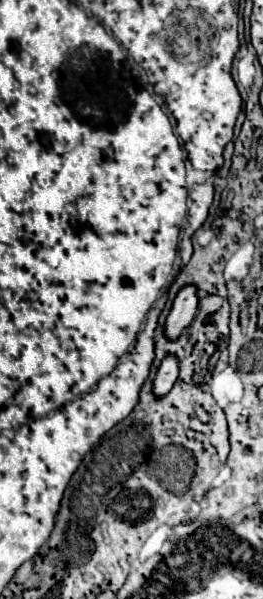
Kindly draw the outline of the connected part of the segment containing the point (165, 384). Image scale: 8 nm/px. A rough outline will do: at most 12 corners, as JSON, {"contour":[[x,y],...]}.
{"contour":[[167,355],[155,375],[153,391],[169,393],[179,377],[179,359]]}

